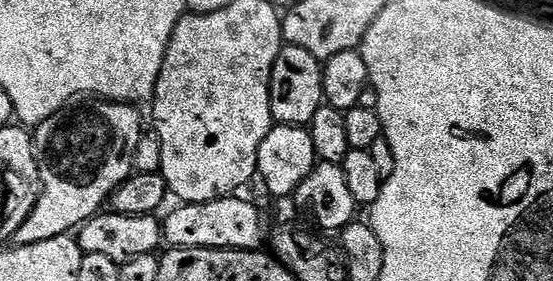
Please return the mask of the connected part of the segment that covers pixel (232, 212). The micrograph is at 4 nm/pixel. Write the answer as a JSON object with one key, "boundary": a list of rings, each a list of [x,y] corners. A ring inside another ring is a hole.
{"boundary":[[[238,195],[213,202],[180,203],[167,217],[162,217],[163,236],[172,248],[246,248],[259,250],[269,236],[263,216],[247,200]]]}

